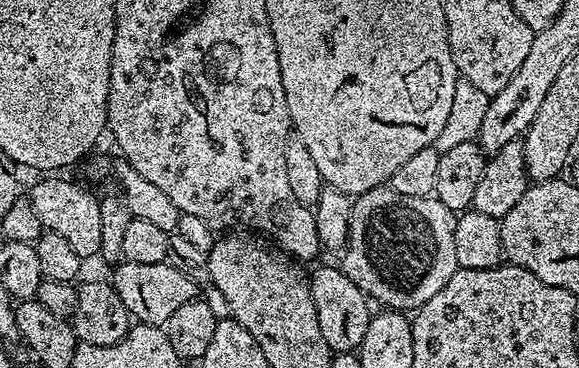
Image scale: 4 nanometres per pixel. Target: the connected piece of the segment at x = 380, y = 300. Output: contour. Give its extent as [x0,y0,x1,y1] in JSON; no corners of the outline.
[341,187,459,310]

